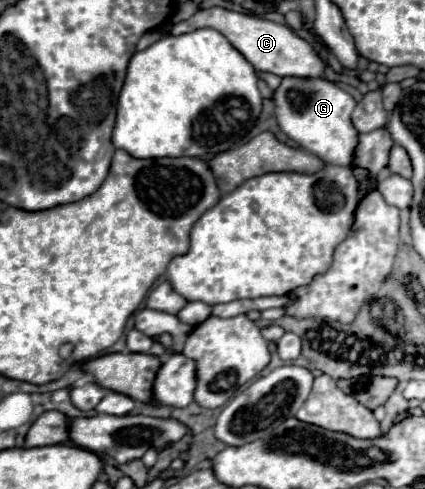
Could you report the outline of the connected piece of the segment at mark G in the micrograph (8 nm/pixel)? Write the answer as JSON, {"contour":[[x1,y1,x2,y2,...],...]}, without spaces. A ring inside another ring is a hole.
{"contour":[[285,77,279,89,275,91,273,101,279,127,291,141,295,141,301,149,317,155,325,163,343,165,351,169,351,157,355,157,359,133,351,123,355,99,347,91,343,91,341,87,323,77,315,79]]}

